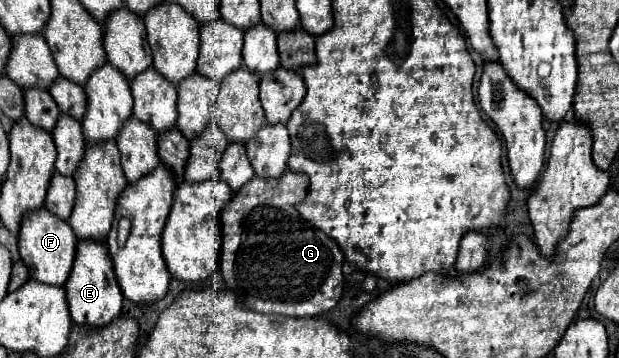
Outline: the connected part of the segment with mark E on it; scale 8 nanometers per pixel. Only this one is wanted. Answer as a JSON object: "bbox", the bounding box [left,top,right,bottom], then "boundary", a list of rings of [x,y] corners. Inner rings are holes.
{"bbox":[65,243,123,327],"boundary":[[[77,243],[77,263],[73,263],[73,271],[69,275],[69,283],[65,283],[65,289],[71,317],[79,325],[103,327],[119,315],[123,295],[115,279],[113,261],[109,259],[105,243]]]}

